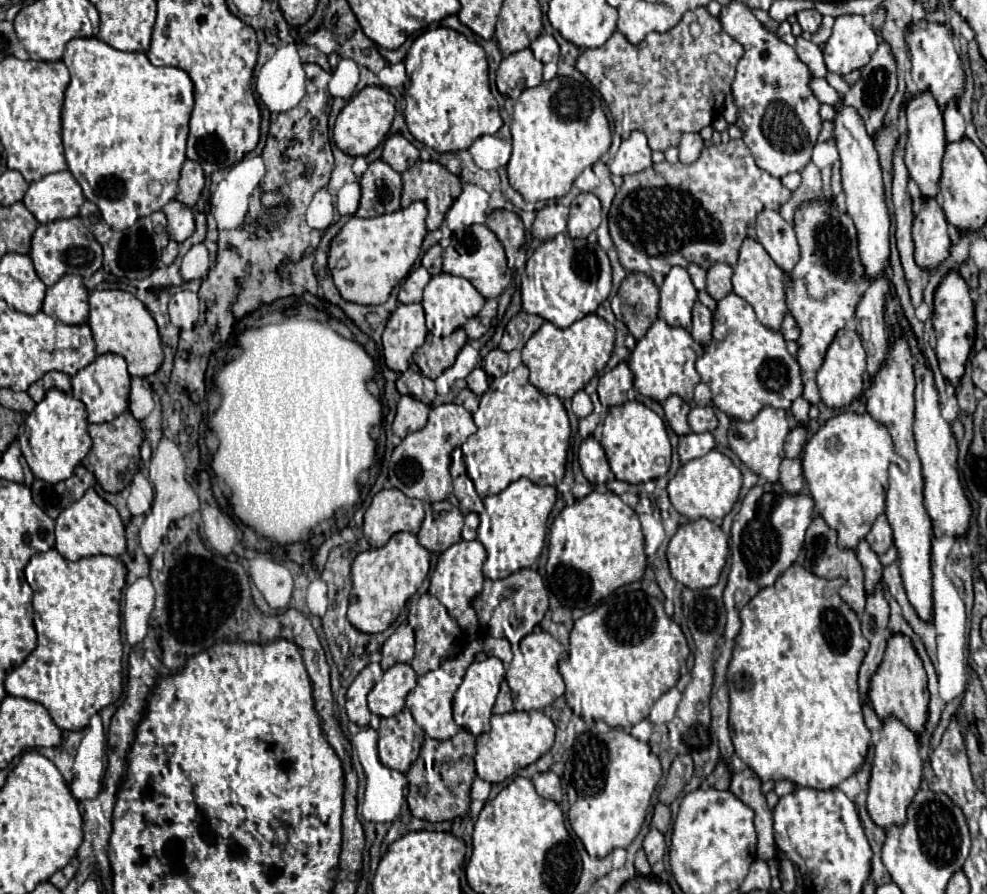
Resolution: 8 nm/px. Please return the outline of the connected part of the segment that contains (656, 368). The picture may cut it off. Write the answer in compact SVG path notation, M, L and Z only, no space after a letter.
M657 318L655 324L647 330L645 338L637 342L635 350L631 352L627 364L635 376L633 386L639 390L639 394L655 400L665 402L669 396L679 396L687 404L693 404L693 388L701 382L695 362L701 358L703 346L697 344L689 330L685 328L673 328L663 318Z

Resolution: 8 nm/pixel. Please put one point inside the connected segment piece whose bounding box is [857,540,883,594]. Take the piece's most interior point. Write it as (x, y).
(868, 558)

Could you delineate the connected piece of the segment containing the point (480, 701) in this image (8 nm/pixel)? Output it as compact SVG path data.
M489 656L481 662L473 662L467 668L467 672L463 676L463 682L461 682L461 686L459 686L459 690L455 692L455 698L453 698L453 716L455 716L455 722L461 728L469 730L473 736L489 732L491 708L495 704L495 698L499 694L499 684L501 684L503 678L505 678L505 666L495 656Z

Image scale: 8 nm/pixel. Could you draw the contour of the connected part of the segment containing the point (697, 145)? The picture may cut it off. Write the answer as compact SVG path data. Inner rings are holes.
M685 134L681 138L681 144L679 144L679 160L685 164L691 164L693 160L697 160L703 146L705 144L703 144L703 138L699 134Z

